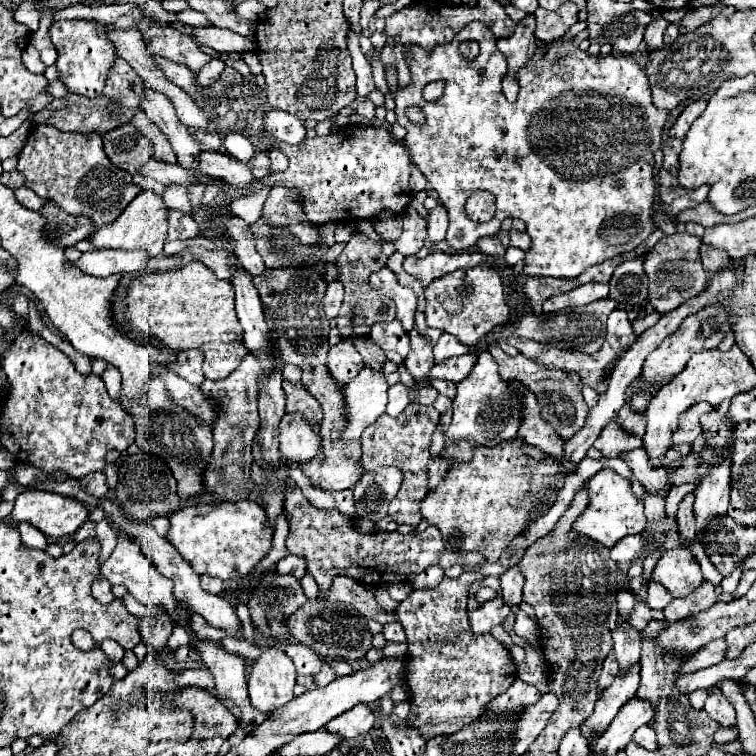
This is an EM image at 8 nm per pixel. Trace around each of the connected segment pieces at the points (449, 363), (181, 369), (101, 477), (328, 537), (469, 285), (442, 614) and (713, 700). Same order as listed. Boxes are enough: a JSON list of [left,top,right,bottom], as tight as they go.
[[429,352,477,382],[169,350,203,386],[79,472,109,498],[285,486,483,592],[425,264,509,346],[393,572,517,740],[705,688,735,726]]

